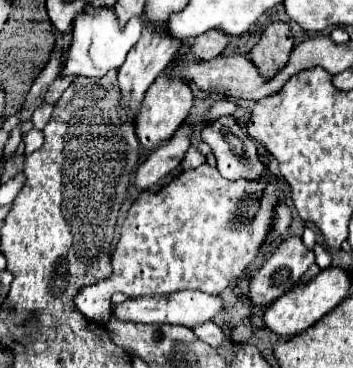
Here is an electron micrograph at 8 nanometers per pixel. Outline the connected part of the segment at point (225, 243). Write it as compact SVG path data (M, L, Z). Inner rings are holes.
M208 164L182 172L158 192L140 192L136 202L128 210L128 216L122 224L120 242L112 252L112 276L98 284L82 288L74 300L76 308L86 314L86 318L106 324L111 317L110 298L117 292L123 292L130 298L154 294L168 296L172 292L188 288L204 290L206 294L222 294L222 290L236 282L244 274L244 268L256 258L266 234L270 232L272 212L280 204L280 194L280 182L276 174L270 174L270 178L260 178L260 182L230 182L218 174L218 168L212 168Z

